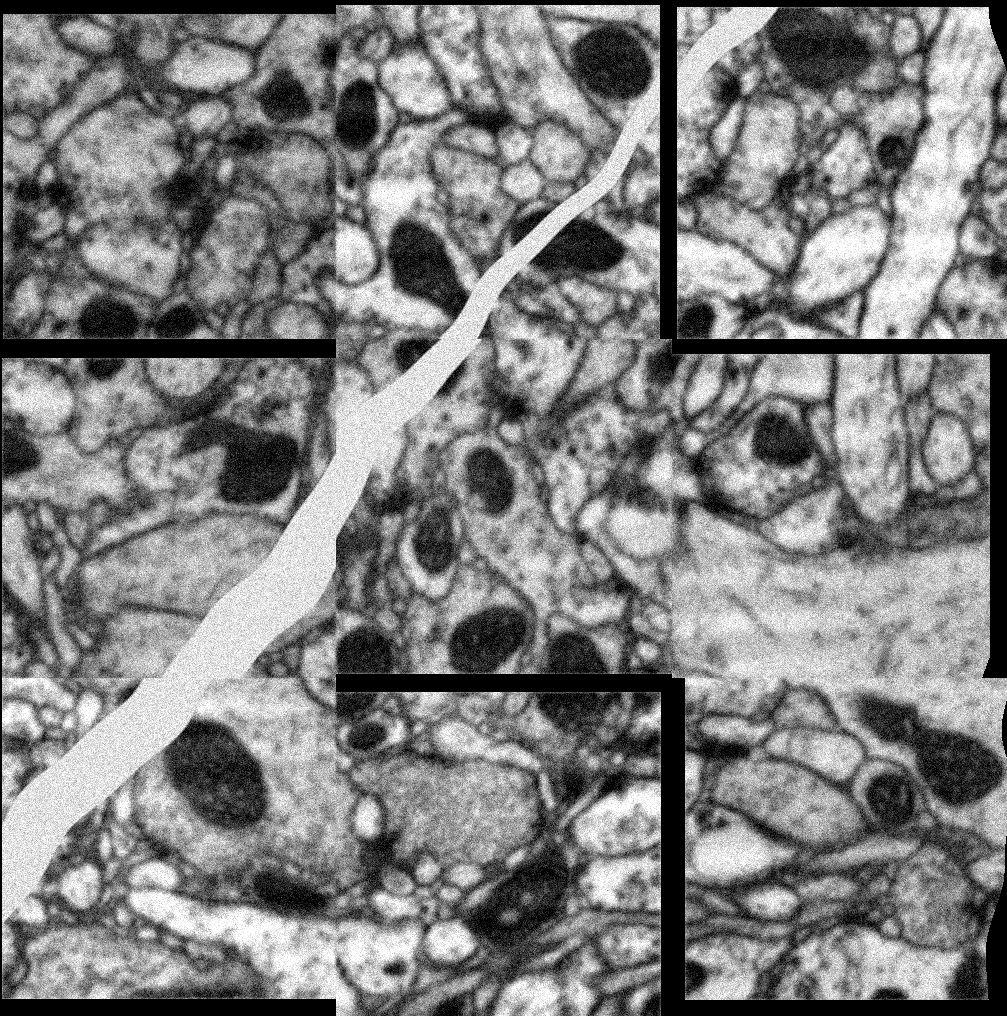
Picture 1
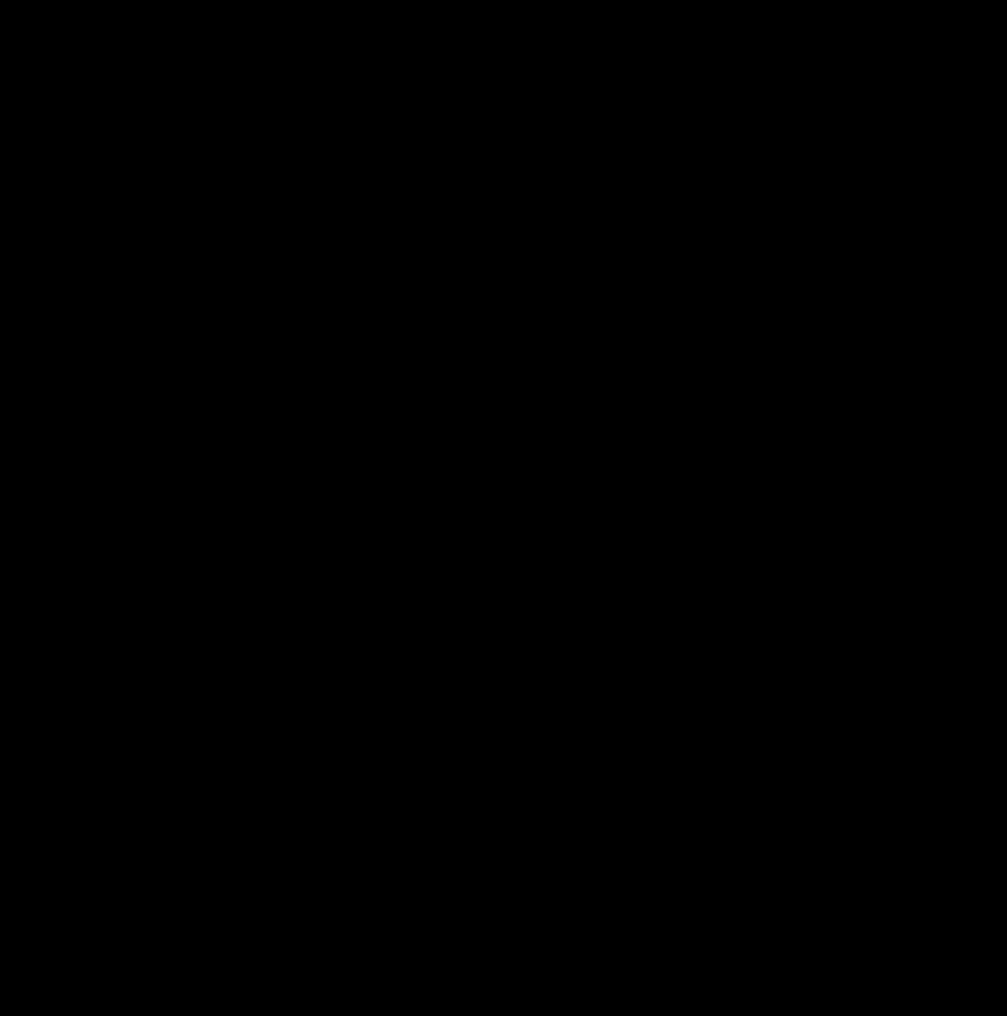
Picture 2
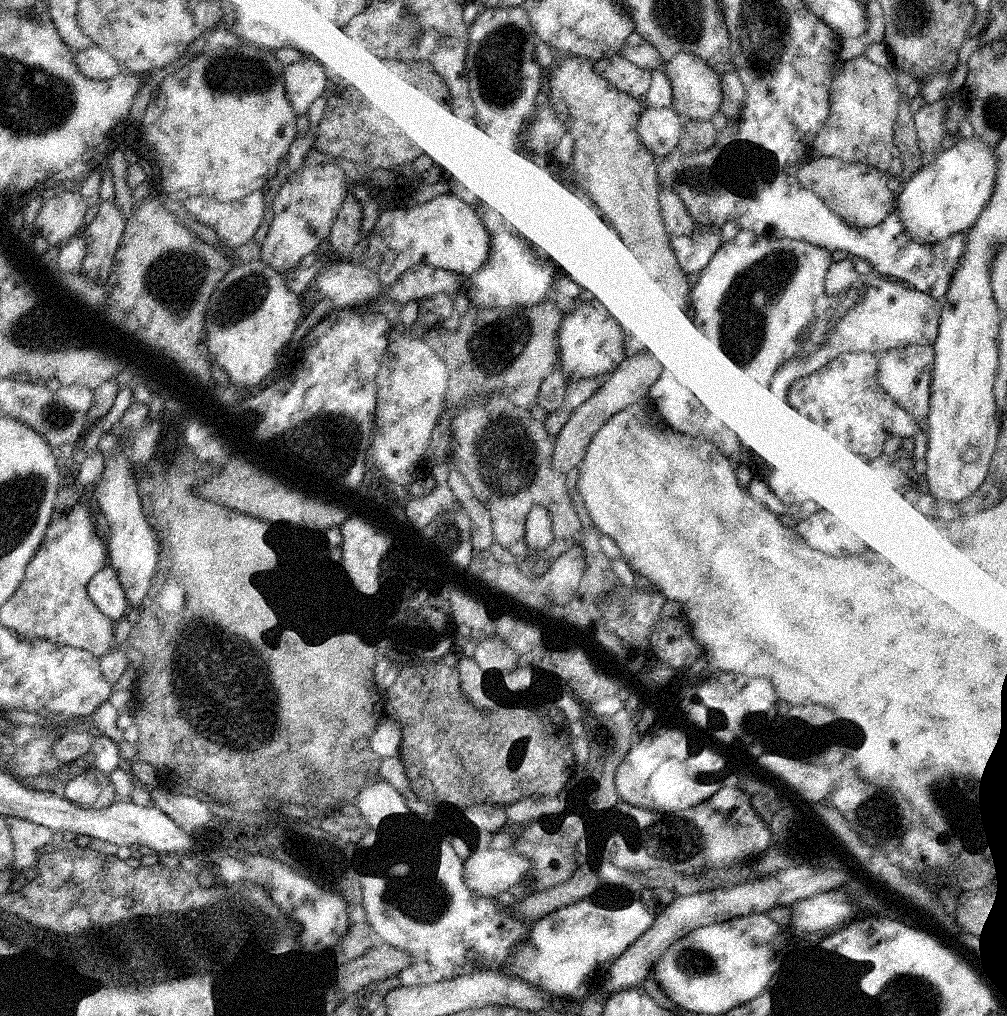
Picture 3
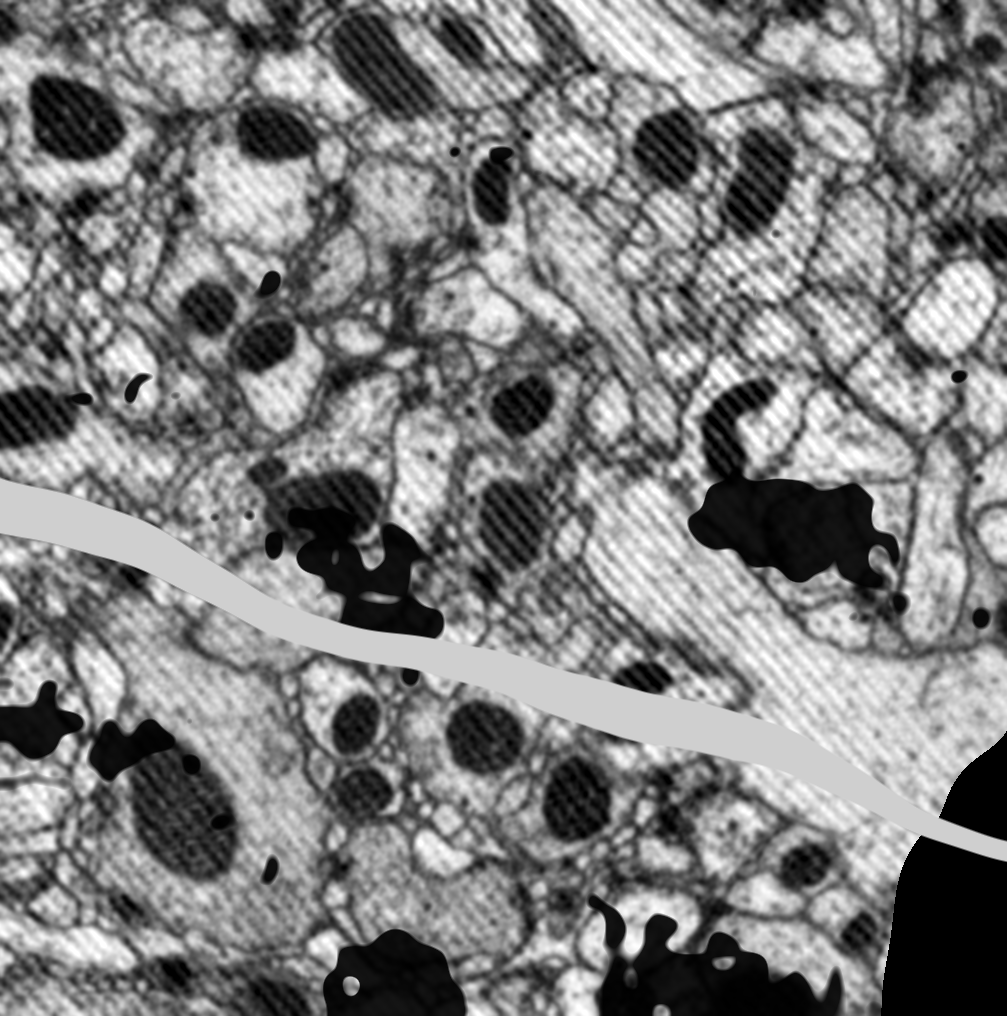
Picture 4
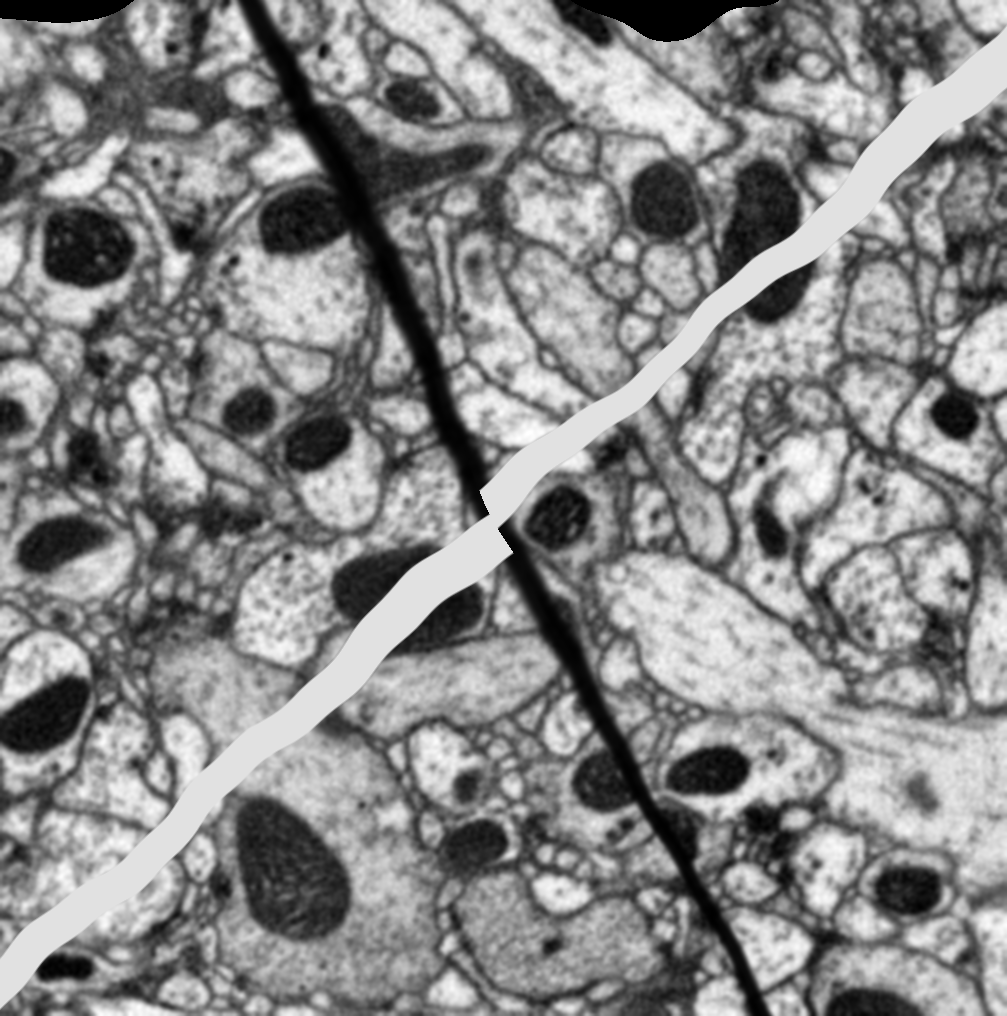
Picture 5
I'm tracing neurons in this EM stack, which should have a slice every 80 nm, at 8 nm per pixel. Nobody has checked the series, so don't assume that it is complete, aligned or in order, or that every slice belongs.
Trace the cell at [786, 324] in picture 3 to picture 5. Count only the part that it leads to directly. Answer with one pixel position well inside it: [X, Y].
[778, 491]

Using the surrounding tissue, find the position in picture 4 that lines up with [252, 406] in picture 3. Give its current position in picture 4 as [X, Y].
[280, 448]

